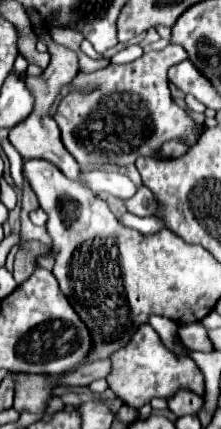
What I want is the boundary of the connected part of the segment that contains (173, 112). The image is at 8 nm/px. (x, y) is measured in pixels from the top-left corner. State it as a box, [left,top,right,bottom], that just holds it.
[54,44,198,166]

